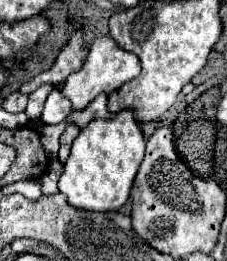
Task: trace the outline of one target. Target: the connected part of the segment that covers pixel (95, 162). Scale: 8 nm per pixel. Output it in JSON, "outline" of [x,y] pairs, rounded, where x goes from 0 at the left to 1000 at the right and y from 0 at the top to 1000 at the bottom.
{"outline":[[[551,418],[551,425],[515,433],[489,456],[401,464],[383,487],[357,494],[339,533],[322,540],[304,609],[286,625],[286,648],[278,648],[269,678],[260,678],[260,732],[286,747],[295,778],[339,793],[339,801],[374,801],[374,808],[515,808],[568,762],[568,732],[577,732],[586,686],[604,670],[604,648],[621,632],[630,586],[639,586],[630,502],[621,502],[621,479],[595,464],[577,418]]]}

